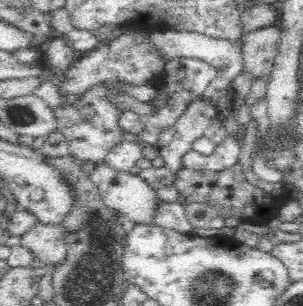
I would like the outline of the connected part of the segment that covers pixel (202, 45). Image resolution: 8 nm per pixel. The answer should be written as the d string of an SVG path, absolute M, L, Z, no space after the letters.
M166 30L164 34L162 32L152 32L149 35L147 44L153 48L157 55L164 59L164 62L173 58L195 58L215 66L217 68L217 77L208 84L203 95L212 100L218 113L227 109L227 84L243 72L241 44L233 44L228 40L207 38L192 32L170 32L170 30Z

